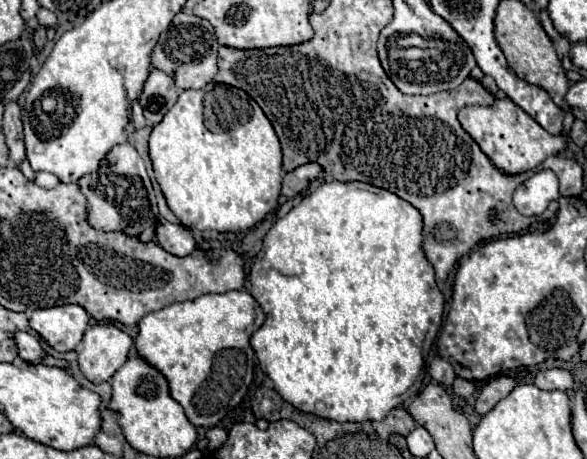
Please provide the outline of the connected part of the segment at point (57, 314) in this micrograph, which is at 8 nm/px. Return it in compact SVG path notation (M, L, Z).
M81 305L35 309L29 319L29 327L35 329L55 351L75 349L87 325L89 315Z

